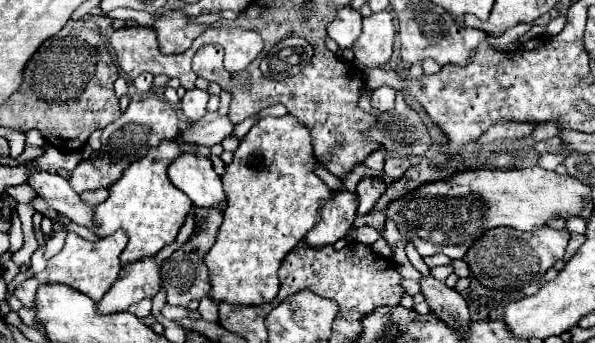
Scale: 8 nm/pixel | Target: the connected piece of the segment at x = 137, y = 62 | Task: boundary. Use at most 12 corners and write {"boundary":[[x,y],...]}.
{"boundary":[[125,26],[109,46],[133,80],[143,72],[179,78],[195,88],[191,58],[197,48],[165,56],[153,28]]}

